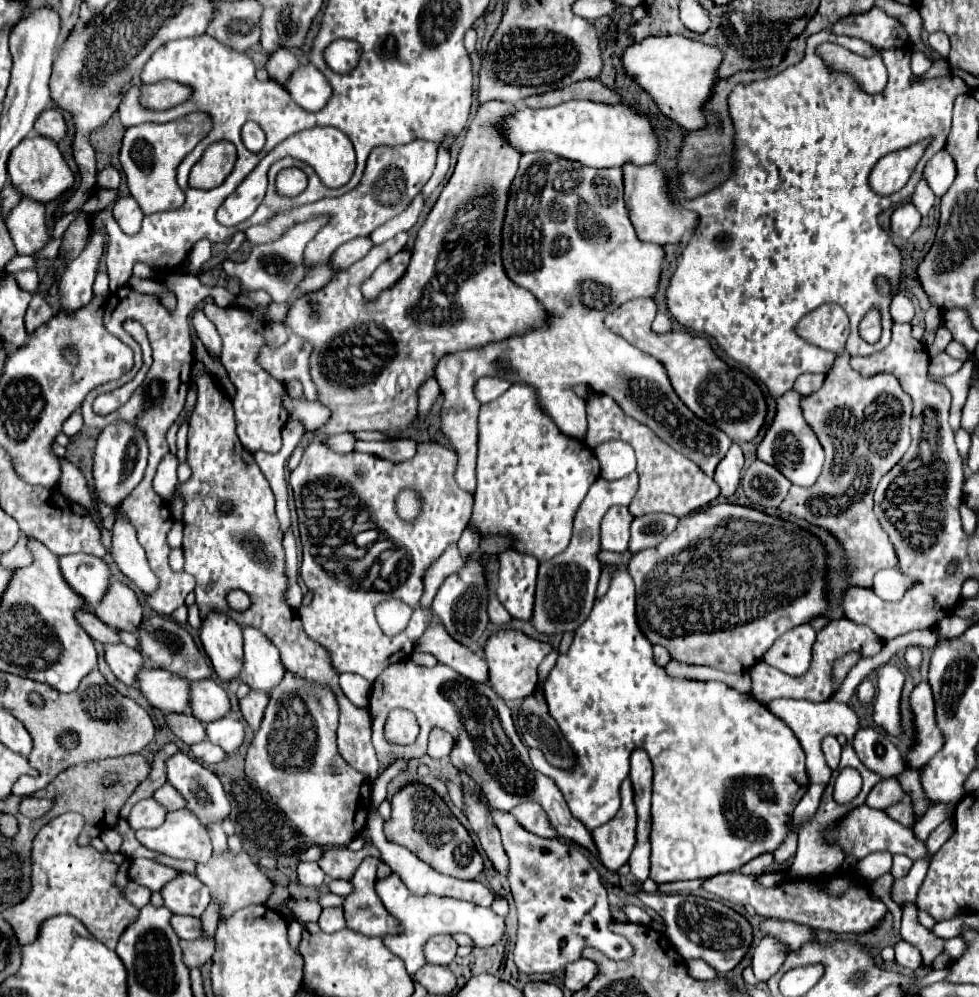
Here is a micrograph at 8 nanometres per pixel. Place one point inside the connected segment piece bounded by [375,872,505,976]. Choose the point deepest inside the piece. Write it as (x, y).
(421, 916)

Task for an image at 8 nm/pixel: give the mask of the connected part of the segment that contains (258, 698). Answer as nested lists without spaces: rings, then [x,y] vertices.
[[[249,690],[249,694],[243,700],[239,700],[243,718],[247,720],[247,724],[253,730],[259,728],[259,724],[263,720],[263,712],[267,708],[267,702],[269,702],[269,698],[267,698],[265,692],[253,692],[253,690]]]

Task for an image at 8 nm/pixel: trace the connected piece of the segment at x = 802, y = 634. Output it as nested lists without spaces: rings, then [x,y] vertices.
[[[811,624],[795,626],[767,650],[763,660],[789,676],[803,676],[811,664],[815,634],[817,632],[811,628]]]

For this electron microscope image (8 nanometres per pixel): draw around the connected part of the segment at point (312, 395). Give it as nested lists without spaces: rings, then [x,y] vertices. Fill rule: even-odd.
[[[291,334],[291,340],[287,340],[283,346],[263,348],[259,356],[259,364],[267,368],[267,372],[273,374],[283,384],[287,384],[293,378],[299,378],[303,384],[305,398],[317,400],[317,386],[313,384],[311,372],[309,372],[311,352],[313,352],[313,346],[305,338]]]

